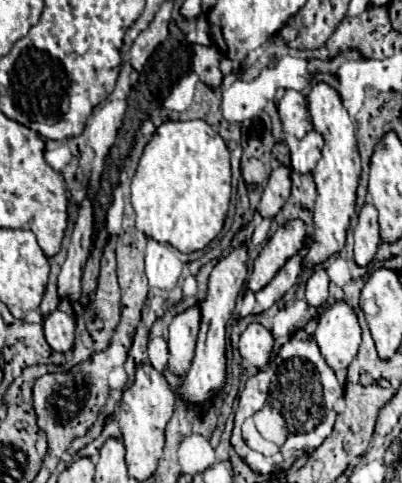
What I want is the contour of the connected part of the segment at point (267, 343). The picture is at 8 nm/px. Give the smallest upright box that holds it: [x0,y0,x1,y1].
[239,323,273,369]

